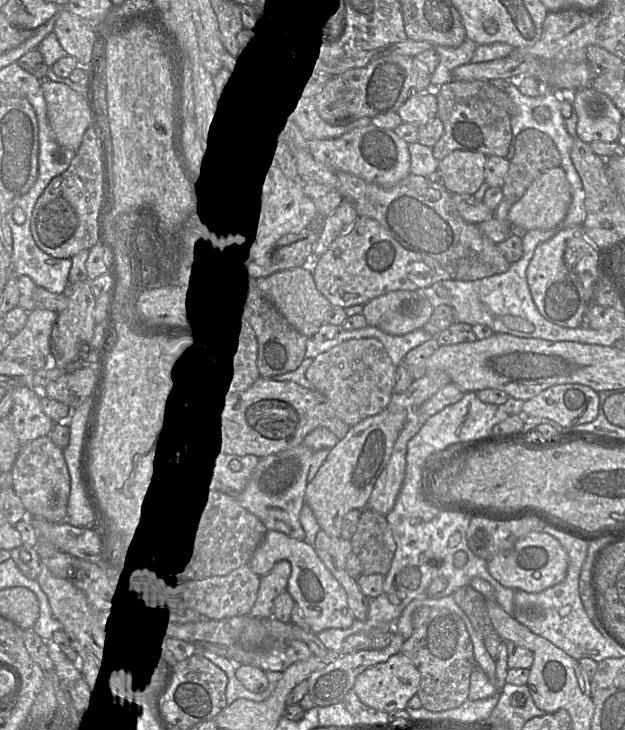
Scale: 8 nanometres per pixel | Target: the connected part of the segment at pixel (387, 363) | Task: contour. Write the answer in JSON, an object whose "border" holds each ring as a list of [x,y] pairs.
{"border":[[[354,338],[315,357],[305,376],[317,391],[329,399],[337,416],[352,427],[388,407],[394,392],[395,372],[396,366],[380,340]]]}

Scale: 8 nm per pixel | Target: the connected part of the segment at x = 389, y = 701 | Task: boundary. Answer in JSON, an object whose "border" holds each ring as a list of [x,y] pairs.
{"border":[[[402,652],[391,656],[387,661],[364,670],[357,678],[353,690],[368,706],[387,711],[406,709],[409,700],[417,694],[421,675],[414,663]]]}

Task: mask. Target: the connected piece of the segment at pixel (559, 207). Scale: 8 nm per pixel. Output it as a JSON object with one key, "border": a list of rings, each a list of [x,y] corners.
{"border":[[[561,167],[551,168],[537,178],[528,187],[522,198],[510,208],[508,219],[510,223],[526,231],[552,229],[565,218],[571,199],[571,186],[565,171]]]}

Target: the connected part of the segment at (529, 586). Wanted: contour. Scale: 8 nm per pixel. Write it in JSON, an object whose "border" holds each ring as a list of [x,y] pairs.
{"border":[[[531,532],[507,550],[487,561],[490,575],[502,586],[539,593],[562,582],[567,574],[568,555],[560,542],[545,532]]]}

